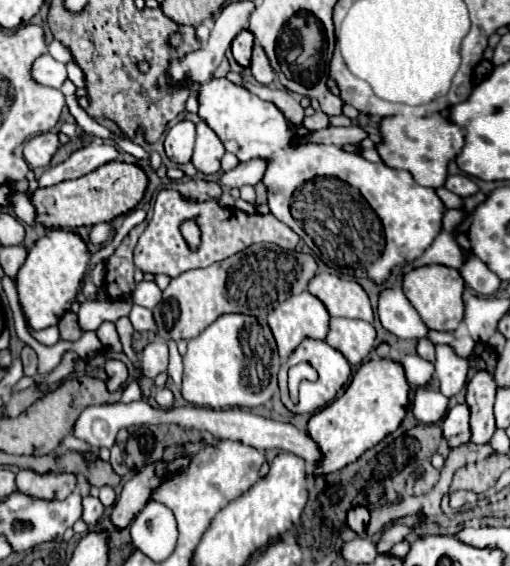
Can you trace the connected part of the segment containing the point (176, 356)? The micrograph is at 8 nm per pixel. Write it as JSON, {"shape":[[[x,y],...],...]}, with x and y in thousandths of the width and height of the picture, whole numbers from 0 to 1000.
{"shape":[[[329,602],[329,613],[333,613],[333,624],[337,624],[337,670],[345,680],[353,680],[353,670],[357,670],[357,631],[345,617],[345,602]]]}

